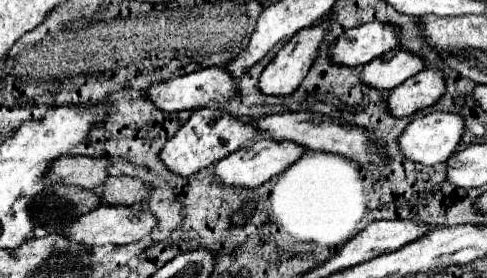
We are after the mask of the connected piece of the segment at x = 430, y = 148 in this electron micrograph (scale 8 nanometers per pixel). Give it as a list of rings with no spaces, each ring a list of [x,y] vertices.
[[[427,114],[417,116],[405,126],[397,138],[401,154],[425,166],[445,162],[459,144],[463,134],[463,118],[459,114]]]

